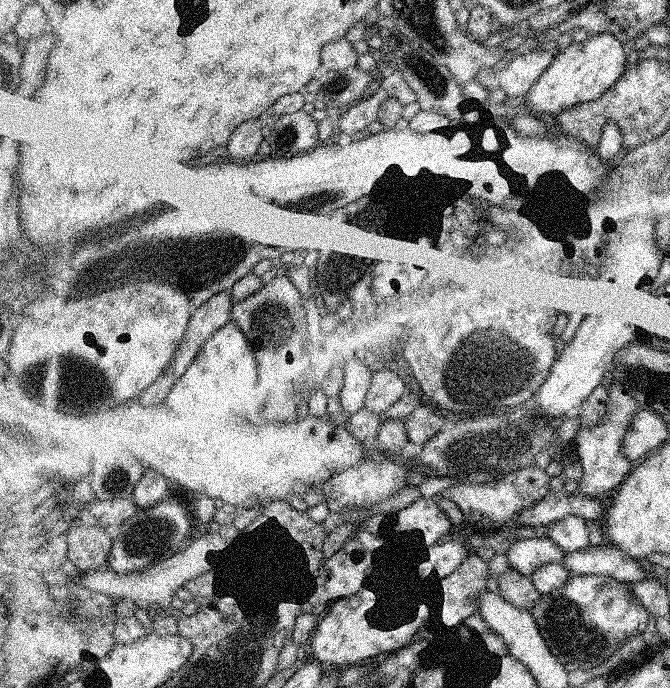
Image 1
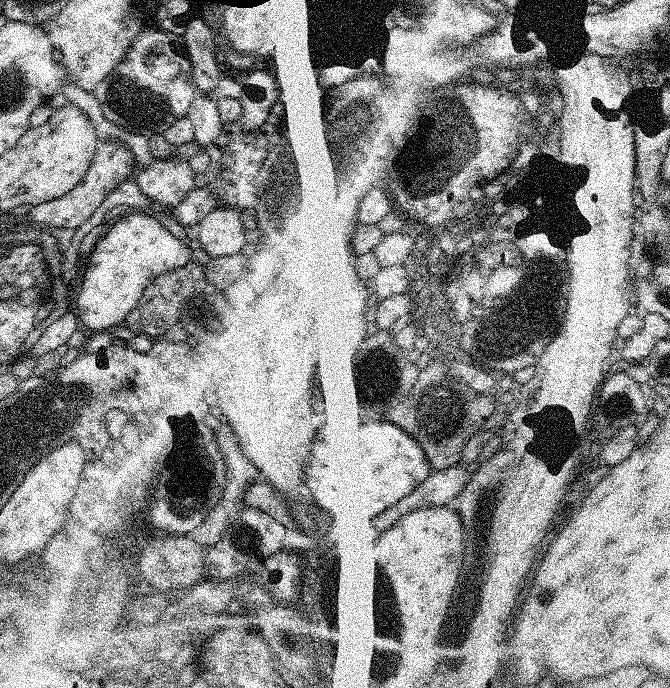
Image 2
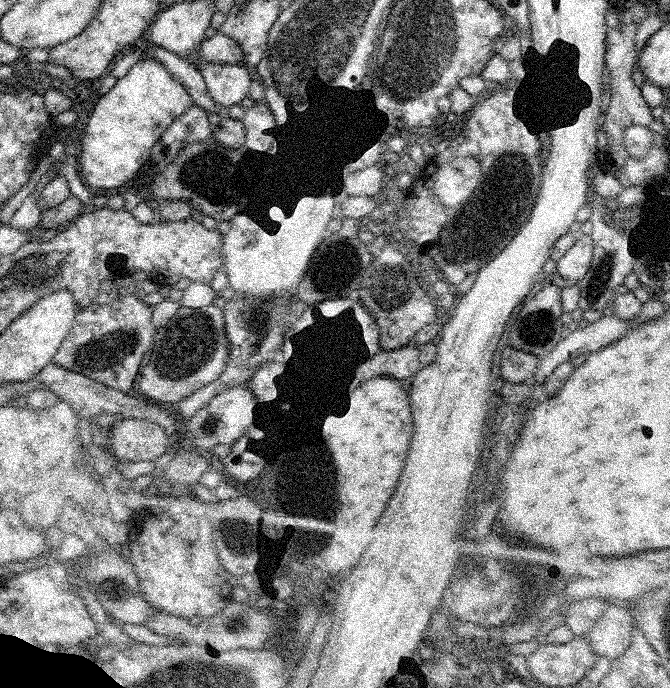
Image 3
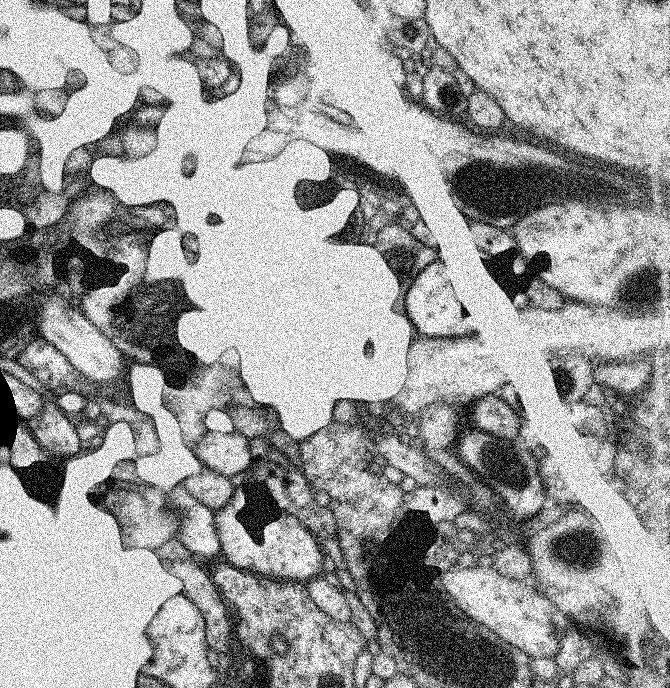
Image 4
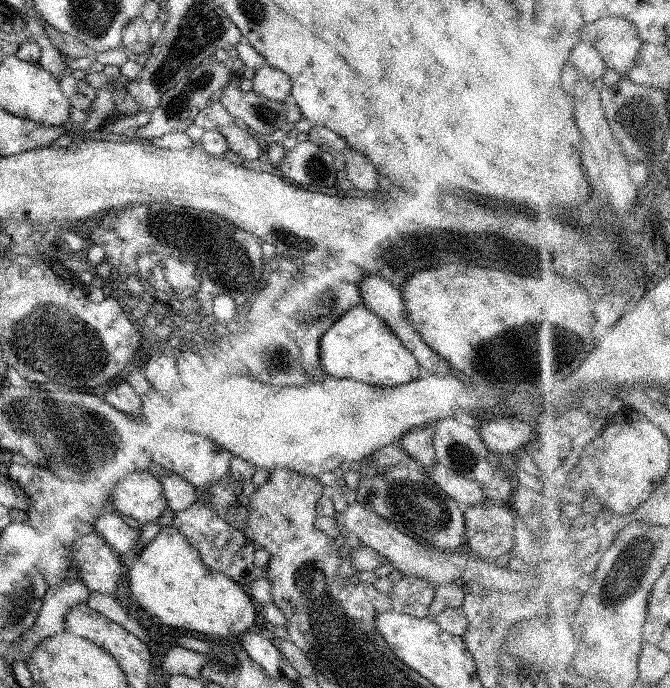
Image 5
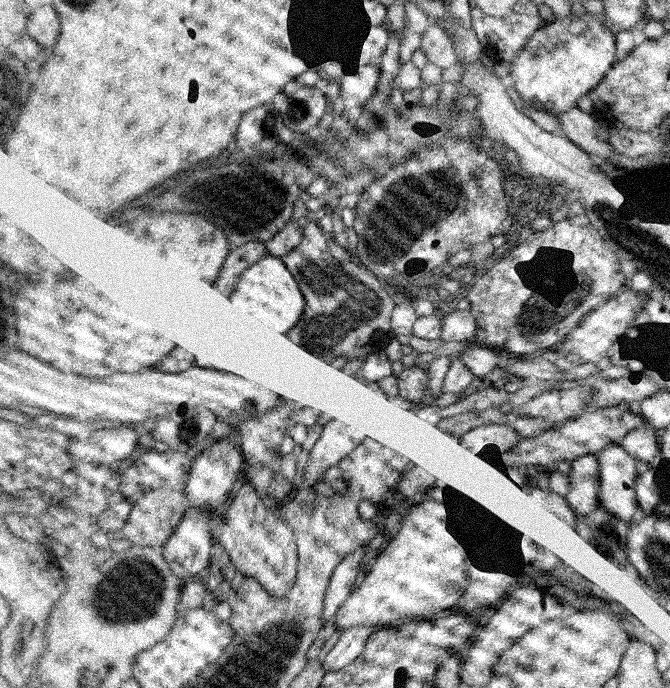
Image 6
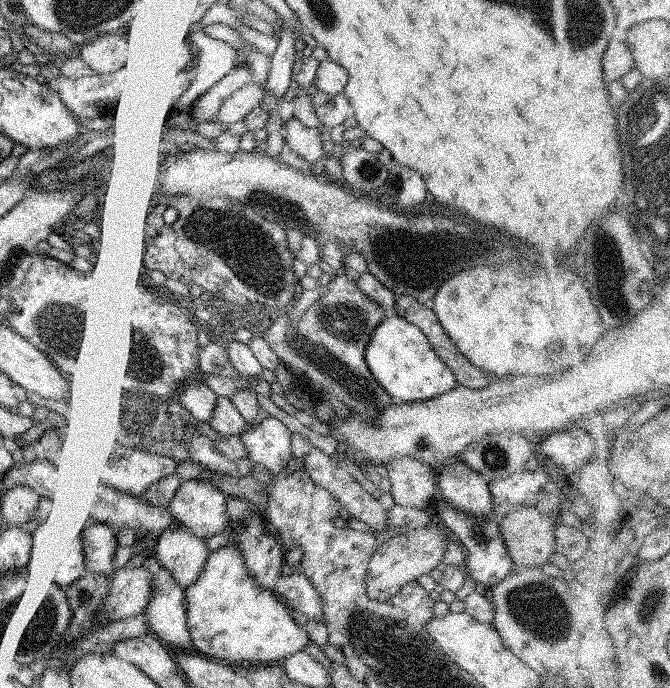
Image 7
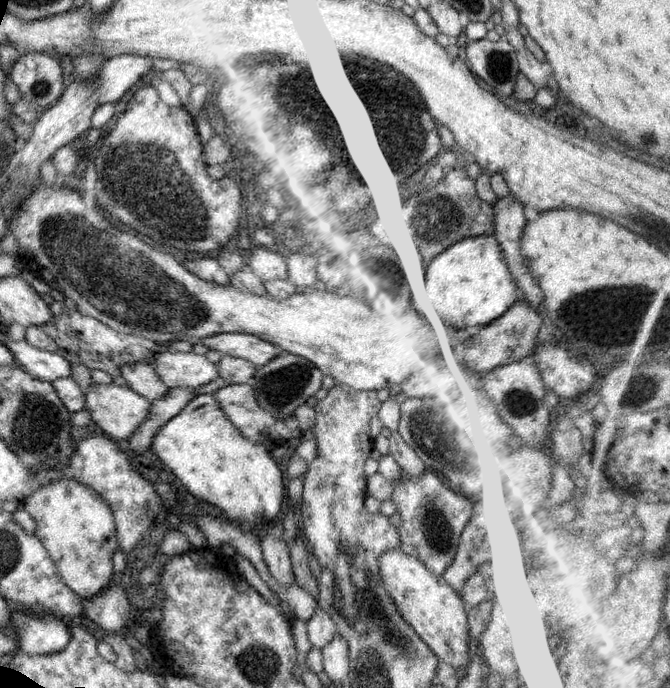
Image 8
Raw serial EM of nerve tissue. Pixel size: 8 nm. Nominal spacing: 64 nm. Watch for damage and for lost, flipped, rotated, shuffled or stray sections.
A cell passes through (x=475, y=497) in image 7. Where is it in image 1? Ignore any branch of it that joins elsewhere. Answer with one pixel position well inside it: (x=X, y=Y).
(x=154, y=485)

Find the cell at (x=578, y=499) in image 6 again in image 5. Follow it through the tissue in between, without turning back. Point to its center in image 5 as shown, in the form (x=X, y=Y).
(x=19, y=538)

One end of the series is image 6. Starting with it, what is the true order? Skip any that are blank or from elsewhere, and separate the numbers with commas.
6, 7, 4, 1, 5, 2, 8, 3

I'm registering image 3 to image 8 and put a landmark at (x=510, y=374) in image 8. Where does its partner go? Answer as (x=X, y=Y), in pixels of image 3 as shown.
(x=239, y=410)

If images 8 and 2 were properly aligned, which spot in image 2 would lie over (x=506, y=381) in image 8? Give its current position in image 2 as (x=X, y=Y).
(x=261, y=524)

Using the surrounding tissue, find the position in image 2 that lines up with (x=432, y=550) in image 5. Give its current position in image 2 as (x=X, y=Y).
(x=144, y=496)

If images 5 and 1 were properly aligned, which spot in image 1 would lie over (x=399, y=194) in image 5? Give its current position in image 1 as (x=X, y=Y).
(x=212, y=152)

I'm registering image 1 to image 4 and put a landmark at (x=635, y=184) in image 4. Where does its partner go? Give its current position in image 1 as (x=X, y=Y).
(x=83, y=264)

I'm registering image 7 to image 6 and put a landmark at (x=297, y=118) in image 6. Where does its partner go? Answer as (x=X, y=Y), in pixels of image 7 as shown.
(x=371, y=180)

